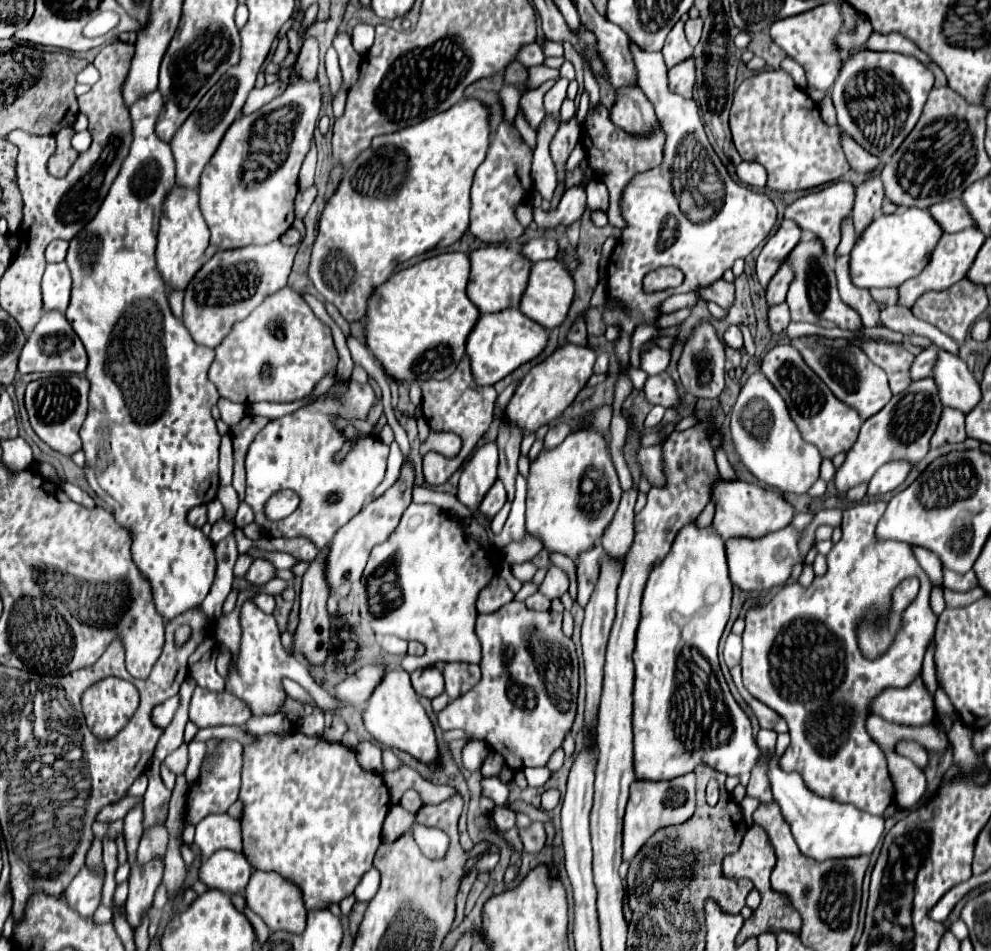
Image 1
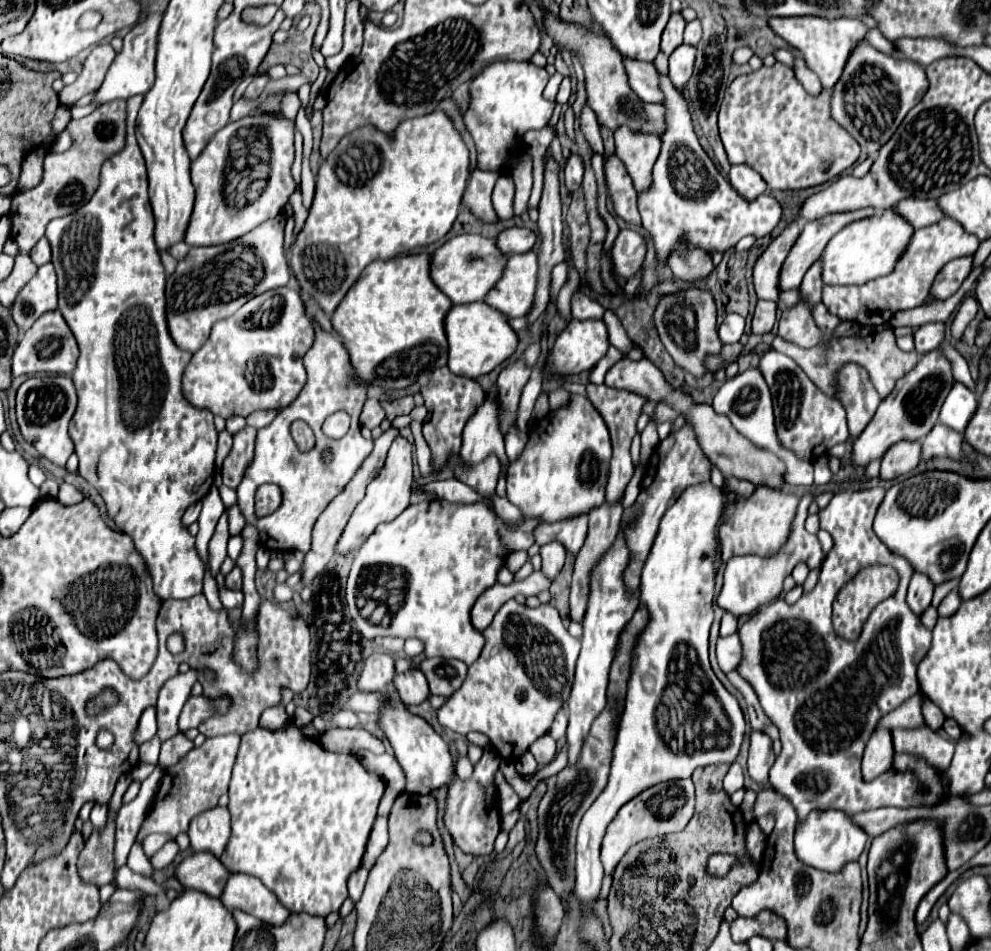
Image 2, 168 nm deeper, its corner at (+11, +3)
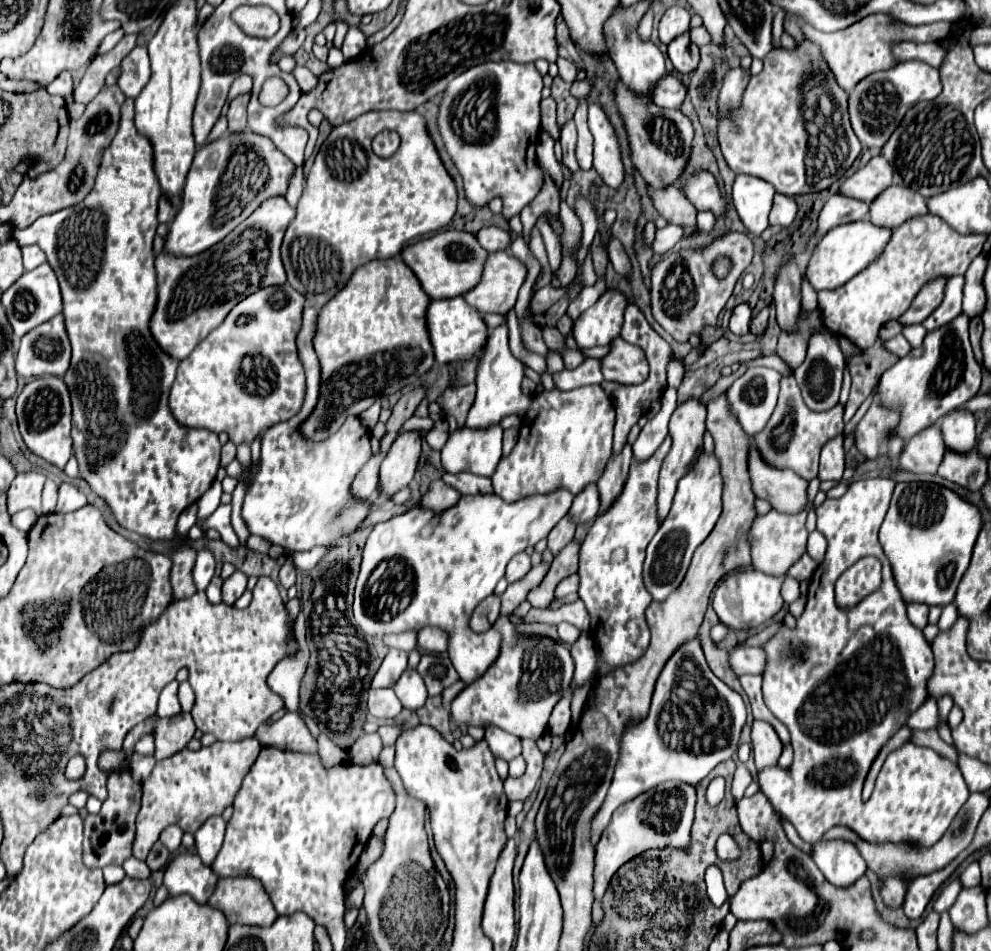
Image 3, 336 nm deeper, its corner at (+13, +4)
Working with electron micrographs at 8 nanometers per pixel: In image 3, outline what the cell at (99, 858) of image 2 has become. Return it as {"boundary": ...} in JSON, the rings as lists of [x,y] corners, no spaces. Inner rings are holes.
{"boundary":[[[128,769],[112,771],[108,775],[108,799],[102,803],[98,815],[84,819],[84,865],[102,869],[106,865],[122,865],[132,855],[132,841],[136,835],[136,815],[140,809],[142,785],[132,779]]]}

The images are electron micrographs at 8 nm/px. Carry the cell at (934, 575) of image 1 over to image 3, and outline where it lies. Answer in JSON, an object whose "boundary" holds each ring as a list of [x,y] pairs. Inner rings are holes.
{"boundary":[[[910,603],[908,605],[908,617],[910,617],[912,625],[922,629],[928,625],[928,607],[924,607],[922,603]]]}

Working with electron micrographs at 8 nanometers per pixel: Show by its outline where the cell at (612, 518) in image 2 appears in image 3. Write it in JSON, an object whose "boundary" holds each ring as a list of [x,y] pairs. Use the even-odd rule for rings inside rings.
{"boundary":[[[626,443],[622,447],[620,453],[614,453],[604,469],[604,475],[598,479],[598,491],[600,491],[600,499],[602,499],[602,509],[608,507],[608,503],[612,503],[612,499],[616,499],[616,495],[620,495],[620,487],[624,487],[624,479],[628,477],[628,467],[630,467],[630,459],[632,459],[632,445]]]}

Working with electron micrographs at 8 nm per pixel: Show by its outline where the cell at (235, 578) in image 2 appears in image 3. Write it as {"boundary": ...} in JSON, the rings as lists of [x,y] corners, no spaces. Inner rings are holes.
{"boundary":[[[236,571],[230,579],[226,579],[222,585],[222,603],[234,605],[234,601],[246,591],[246,583],[248,577],[242,571]]]}

